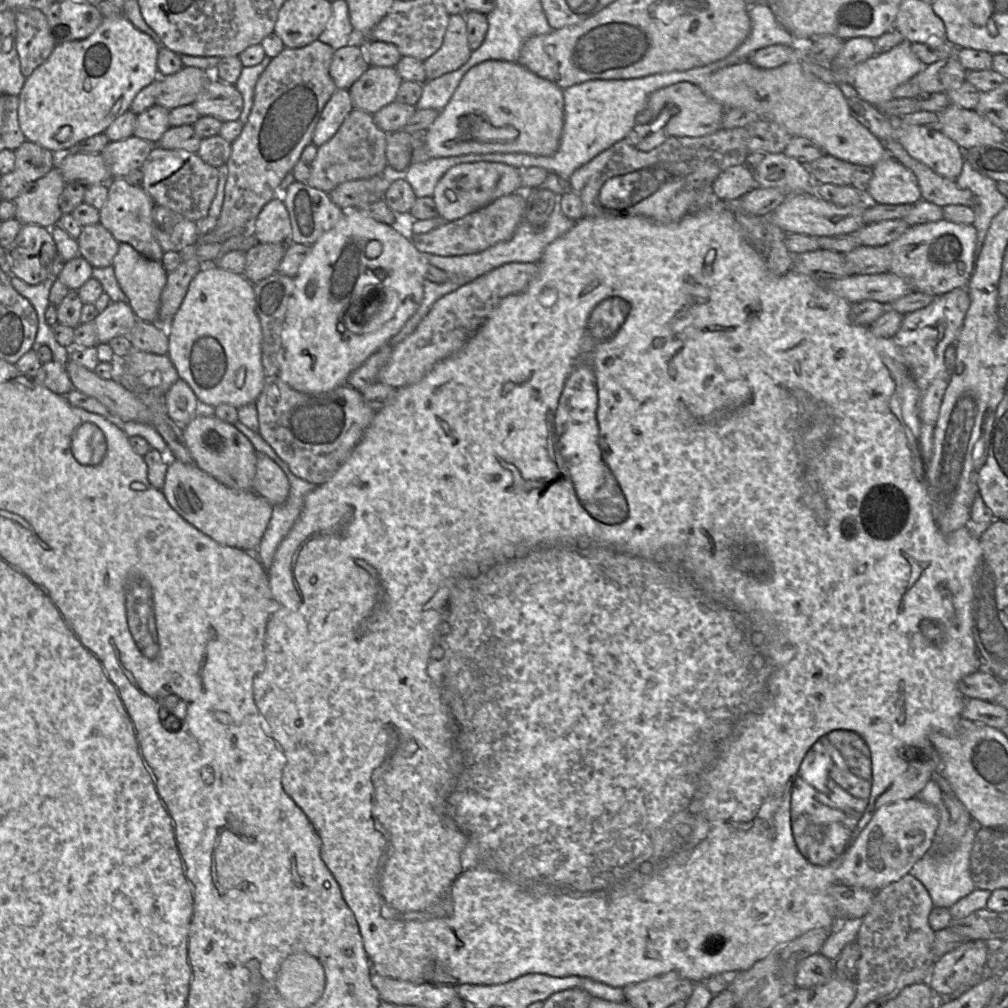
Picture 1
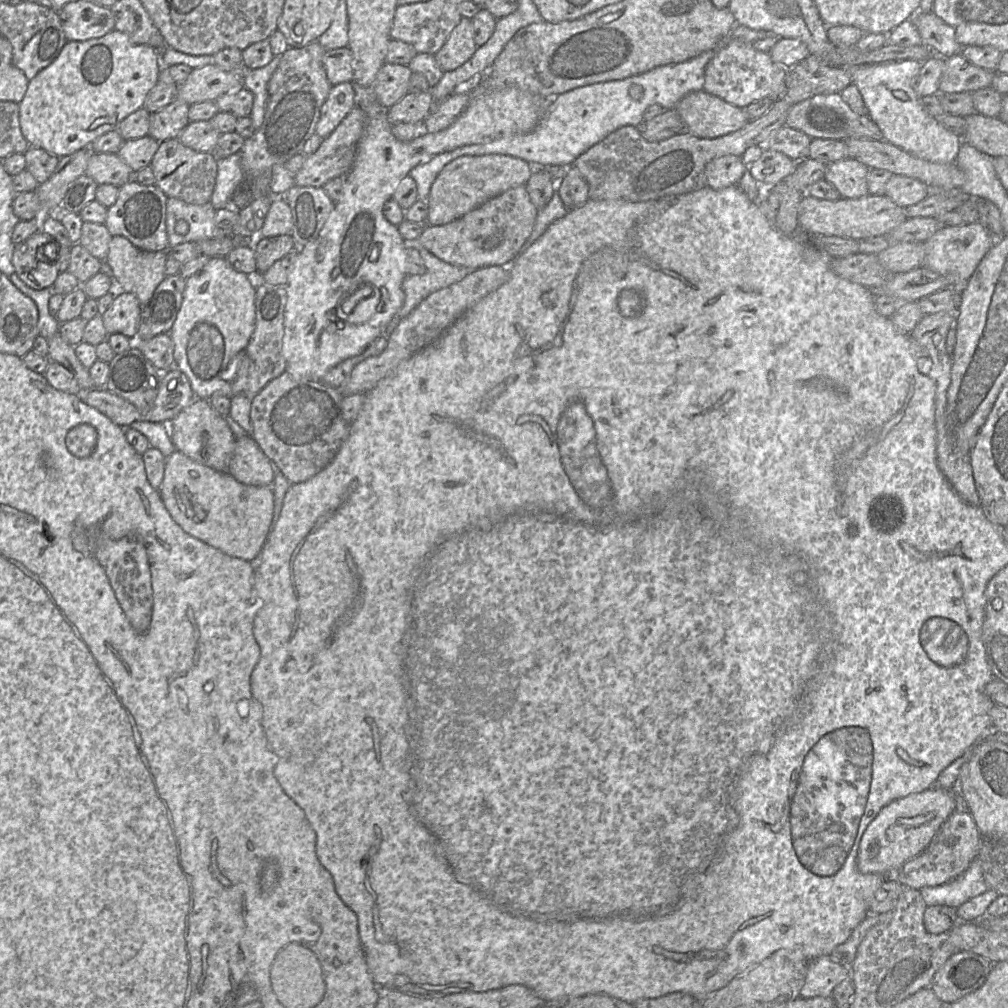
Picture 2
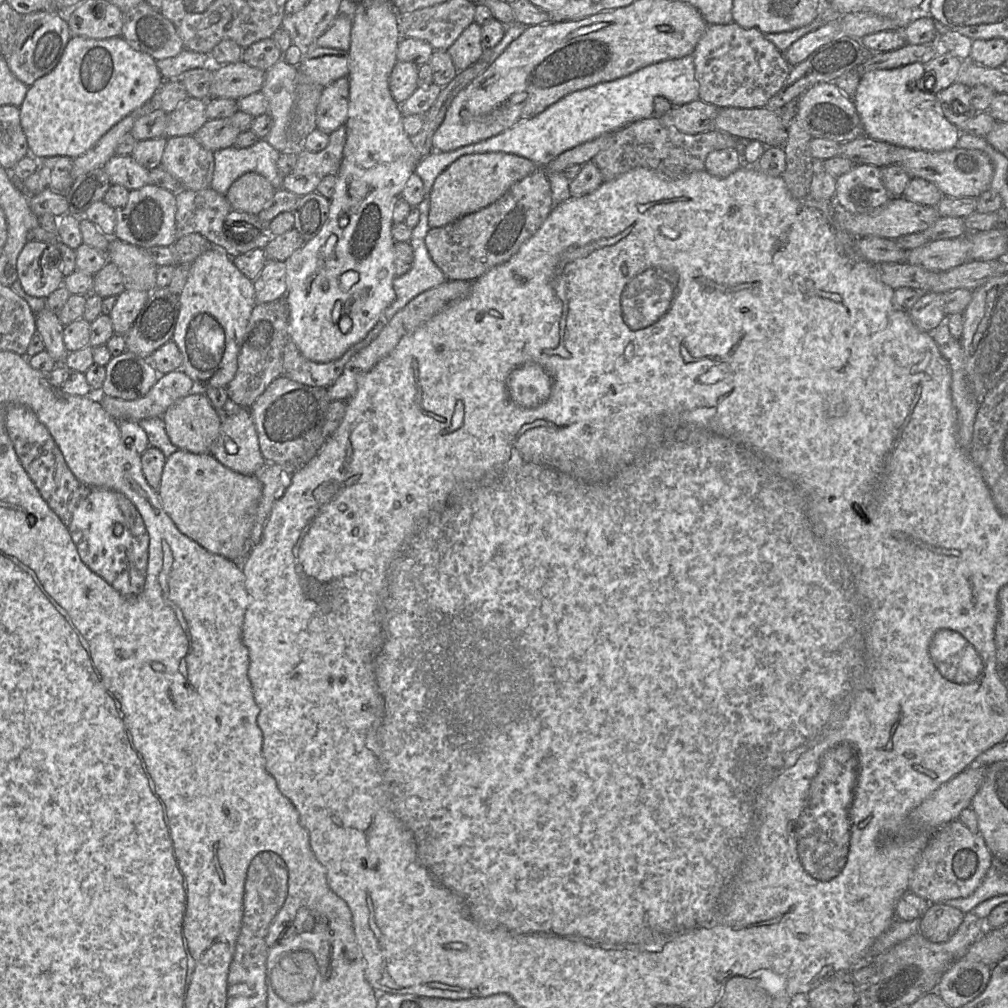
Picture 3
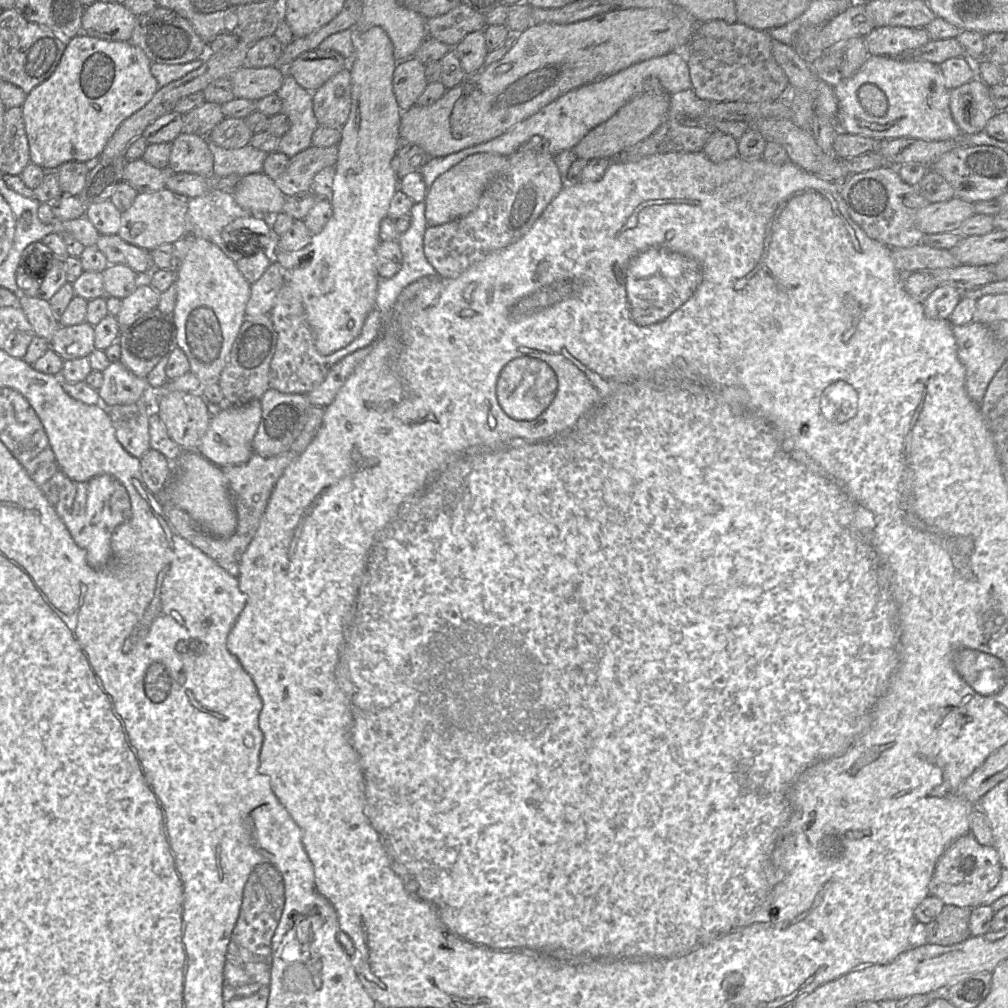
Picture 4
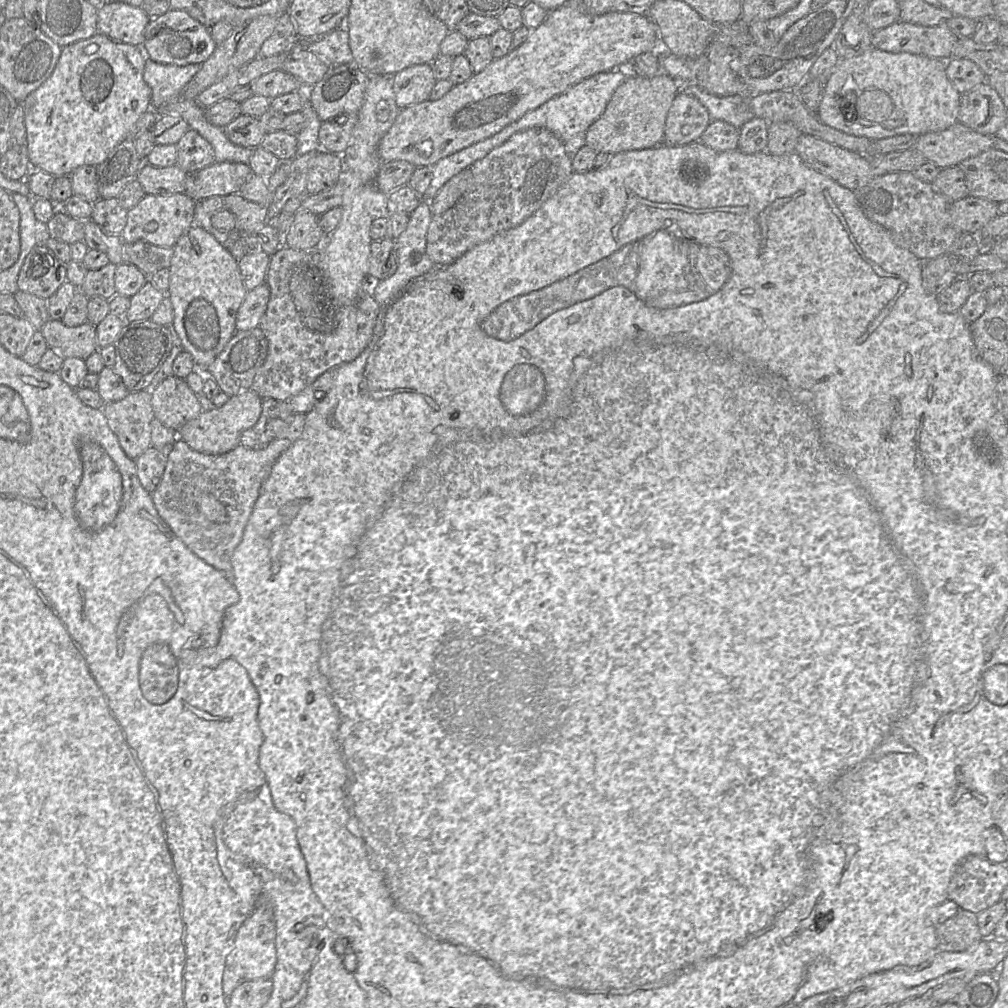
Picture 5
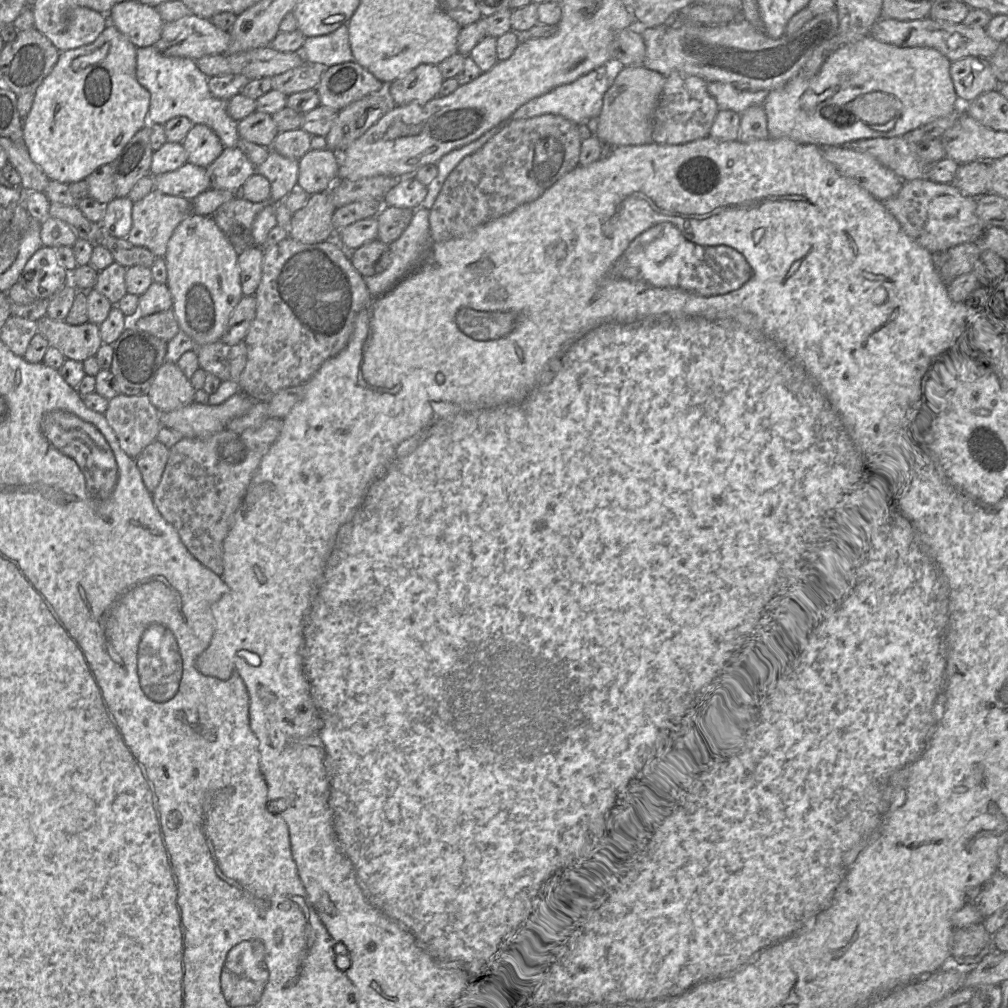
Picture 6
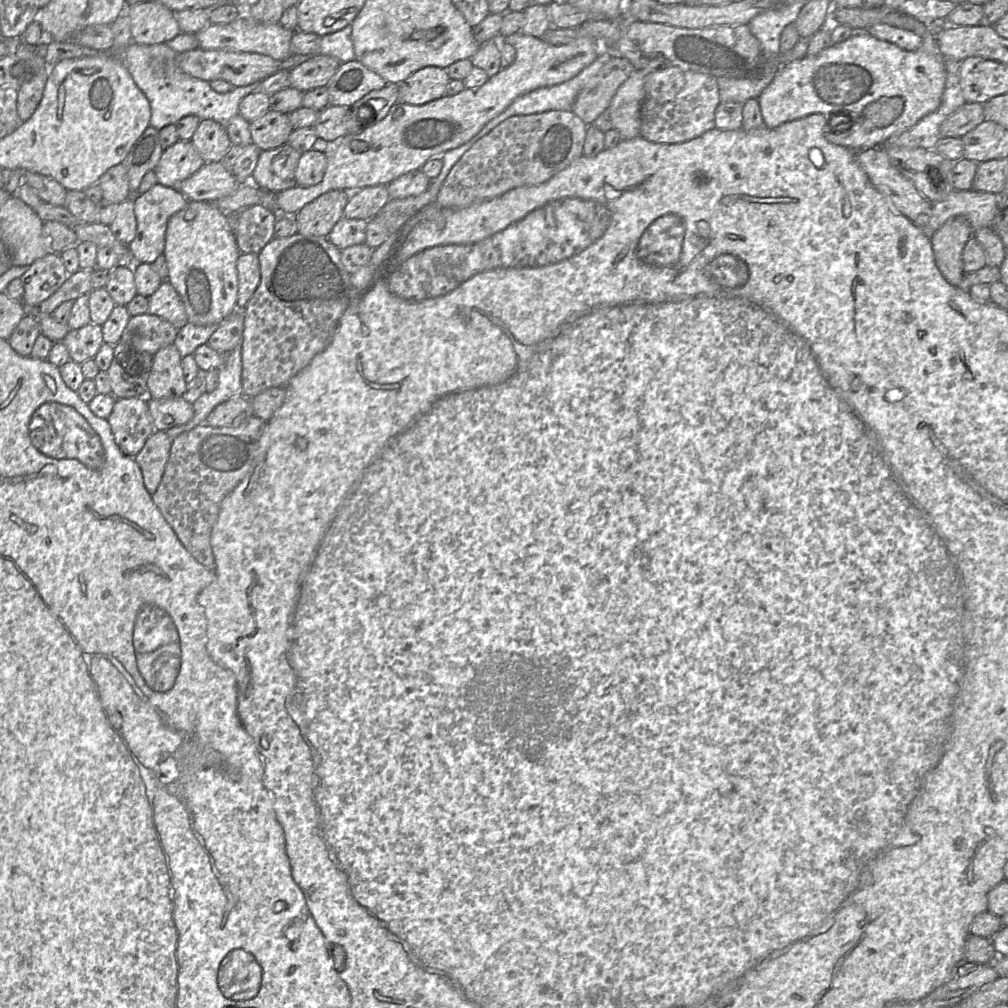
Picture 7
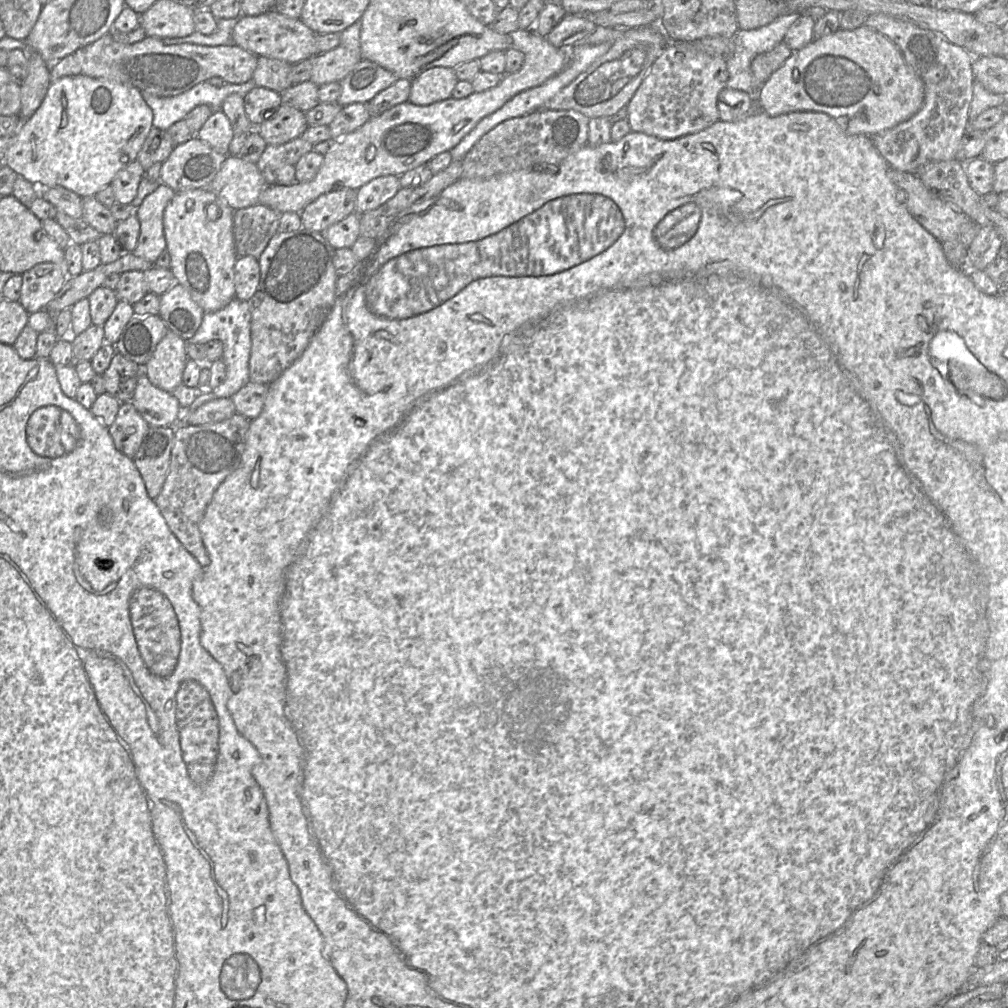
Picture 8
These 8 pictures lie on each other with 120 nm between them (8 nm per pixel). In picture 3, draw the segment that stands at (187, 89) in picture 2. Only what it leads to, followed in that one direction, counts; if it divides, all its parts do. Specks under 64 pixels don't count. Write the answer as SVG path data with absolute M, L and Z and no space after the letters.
M243 60L224 65L213 65L211 98L238 100L260 92L265 80L265 71L250 66Z

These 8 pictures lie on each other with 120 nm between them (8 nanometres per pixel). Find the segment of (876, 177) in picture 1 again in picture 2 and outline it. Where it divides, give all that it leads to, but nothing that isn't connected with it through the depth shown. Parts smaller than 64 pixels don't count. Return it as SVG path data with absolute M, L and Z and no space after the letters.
M898 174L888 180L885 195L901 207L914 205L929 195L930 187L924 182Z

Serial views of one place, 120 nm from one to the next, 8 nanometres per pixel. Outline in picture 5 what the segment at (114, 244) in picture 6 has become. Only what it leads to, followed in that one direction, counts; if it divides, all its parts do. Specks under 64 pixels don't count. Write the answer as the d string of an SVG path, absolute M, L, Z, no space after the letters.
M145 241L123 243L123 263L133 264L148 278L163 268L169 268L173 247L160 247Z

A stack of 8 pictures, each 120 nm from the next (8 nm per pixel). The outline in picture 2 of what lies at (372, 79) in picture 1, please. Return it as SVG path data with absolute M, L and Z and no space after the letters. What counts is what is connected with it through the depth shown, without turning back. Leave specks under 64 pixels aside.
M383 64L372 84L376 100L385 108L399 102L408 93L411 75L408 65Z

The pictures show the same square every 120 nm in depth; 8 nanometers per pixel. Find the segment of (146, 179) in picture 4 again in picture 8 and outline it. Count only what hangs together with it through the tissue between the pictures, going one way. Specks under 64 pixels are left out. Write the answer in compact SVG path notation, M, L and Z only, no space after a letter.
M227 155L209 189L236 210L257 204L261 191L267 185L269 184L265 181L256 163L245 161L238 156Z

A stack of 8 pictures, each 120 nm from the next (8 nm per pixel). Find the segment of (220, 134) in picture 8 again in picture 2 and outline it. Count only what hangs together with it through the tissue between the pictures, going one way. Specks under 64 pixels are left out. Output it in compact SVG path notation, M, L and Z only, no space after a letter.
M169 139L160 142L150 167L156 179L155 185L168 198L177 198L195 205L211 201L217 177L217 159L212 153L197 152L183 145L178 139Z

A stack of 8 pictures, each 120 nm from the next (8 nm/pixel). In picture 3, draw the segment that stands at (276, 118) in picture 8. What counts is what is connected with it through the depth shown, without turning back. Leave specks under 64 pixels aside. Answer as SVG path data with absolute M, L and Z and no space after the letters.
M229 118L208 120L193 136L207 150L217 150L232 147L239 135Z

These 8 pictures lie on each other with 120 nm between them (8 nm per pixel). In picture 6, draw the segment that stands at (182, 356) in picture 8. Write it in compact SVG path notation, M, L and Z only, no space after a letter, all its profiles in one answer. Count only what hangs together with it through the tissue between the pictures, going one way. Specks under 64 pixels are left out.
M165 361L155 375L148 396L159 412L168 412L193 403L195 391L177 363Z

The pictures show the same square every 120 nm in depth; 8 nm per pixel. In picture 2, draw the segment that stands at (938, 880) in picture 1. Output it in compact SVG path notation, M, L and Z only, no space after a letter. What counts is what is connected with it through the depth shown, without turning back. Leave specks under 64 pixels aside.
M976 858L964 873L945 884L919 890L927 907L942 905L957 909L968 900L988 891L982 867Z

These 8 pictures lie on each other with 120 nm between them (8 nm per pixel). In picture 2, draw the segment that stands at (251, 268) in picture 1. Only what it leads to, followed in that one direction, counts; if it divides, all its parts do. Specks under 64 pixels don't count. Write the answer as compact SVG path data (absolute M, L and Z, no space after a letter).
M292 235L257 237L253 244L257 275L265 273L276 261L297 248Z

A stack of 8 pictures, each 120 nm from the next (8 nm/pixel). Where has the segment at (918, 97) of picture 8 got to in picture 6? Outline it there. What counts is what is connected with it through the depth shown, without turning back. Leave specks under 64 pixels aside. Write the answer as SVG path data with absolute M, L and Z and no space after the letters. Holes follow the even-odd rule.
M868 35L856 42L847 43L826 58L820 71L815 76L806 77L801 73L791 79L783 87L769 92L762 104L767 117L769 138L789 138L800 144L814 144L819 147L823 147L848 145L849 143L862 139L902 137L939 117L943 117L954 112L959 107L960 101L950 75L950 65L951 62L944 55L932 48L901 48L880 42L871 35ZM828 107L833 107L833 112L828 113L828 115L831 117L833 116L835 119L830 120L822 116L822 110Z

